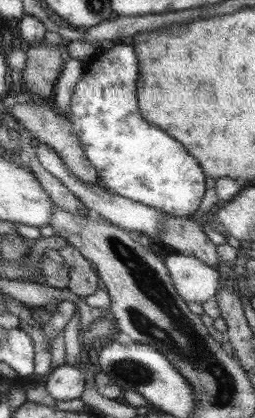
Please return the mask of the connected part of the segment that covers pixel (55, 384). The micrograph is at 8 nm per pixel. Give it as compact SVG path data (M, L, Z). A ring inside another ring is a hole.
M64 364L53 369L44 386L53 399L71 401L81 398L85 382L85 375L79 369Z

